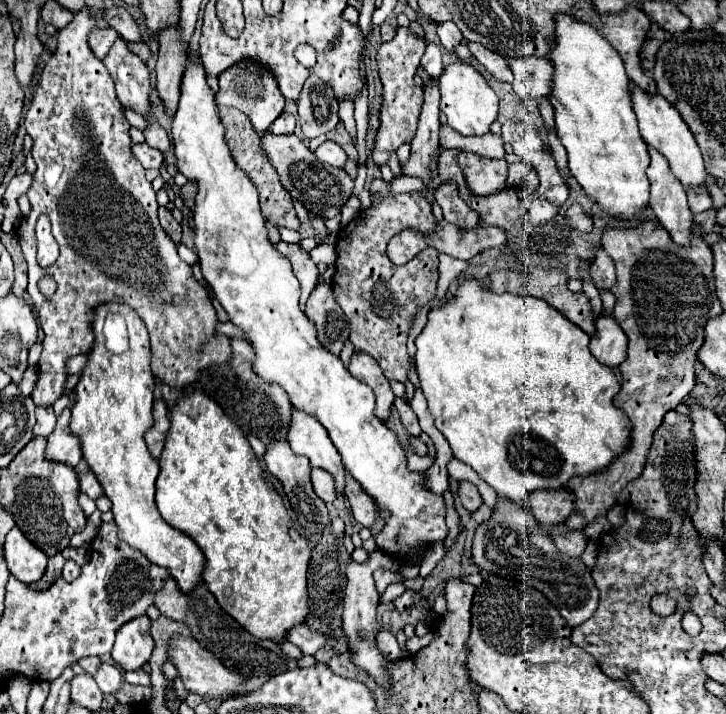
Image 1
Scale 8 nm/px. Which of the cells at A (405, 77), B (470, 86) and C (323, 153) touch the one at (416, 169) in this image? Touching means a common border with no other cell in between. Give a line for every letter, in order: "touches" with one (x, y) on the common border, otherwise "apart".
A: touches (418, 115)
B: touches (439, 94)
C: apart

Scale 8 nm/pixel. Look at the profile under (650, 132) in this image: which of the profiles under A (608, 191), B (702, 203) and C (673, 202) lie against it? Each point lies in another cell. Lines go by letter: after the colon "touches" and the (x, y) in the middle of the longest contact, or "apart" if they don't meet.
A: touches (635, 115)
B: touches (696, 186)
C: touches (669, 167)

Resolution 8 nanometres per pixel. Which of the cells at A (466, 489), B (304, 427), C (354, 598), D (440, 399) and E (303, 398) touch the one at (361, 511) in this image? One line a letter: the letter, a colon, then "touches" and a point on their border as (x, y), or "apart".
A: apart
B: touches (344, 481)
C: apart
D: apart
E: touches (361, 485)

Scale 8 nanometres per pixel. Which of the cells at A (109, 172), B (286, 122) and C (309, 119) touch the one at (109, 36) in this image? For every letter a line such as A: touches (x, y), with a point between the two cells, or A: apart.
A: touches (89, 46)
B: apart
C: apart

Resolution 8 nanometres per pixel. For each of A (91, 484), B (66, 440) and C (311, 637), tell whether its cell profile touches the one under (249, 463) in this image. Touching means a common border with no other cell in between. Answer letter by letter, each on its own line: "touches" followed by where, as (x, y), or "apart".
A: apart
B: apart
C: touches (293, 627)

